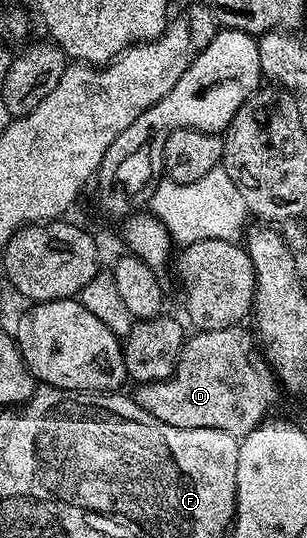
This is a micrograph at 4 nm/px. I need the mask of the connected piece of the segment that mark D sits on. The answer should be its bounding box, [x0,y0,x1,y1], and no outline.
[132,325,280,437]

